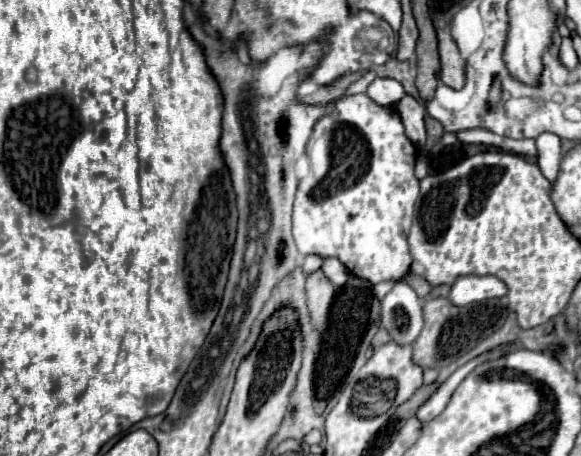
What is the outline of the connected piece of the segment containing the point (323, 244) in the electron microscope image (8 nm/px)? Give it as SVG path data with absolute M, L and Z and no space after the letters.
M354 94L354 96L344 96L338 102L334 102L326 114L316 120L310 140L306 144L306 158L310 162L310 172L306 178L302 178L298 182L298 192L296 192L296 202L294 202L294 214L292 214L292 236L296 242L296 248L300 254L308 256L308 254L316 254L320 258L338 258L350 274L368 280L370 284L378 284L384 280L402 280L412 264L410 258L410 250L408 250L408 232L412 226L412 210L414 210L414 202L418 198L418 178L414 176L414 164L418 158L418 148L414 146L414 142L404 134L404 124L400 120L398 108L394 104L390 106L380 106L376 104L372 98L368 98L366 94Z

